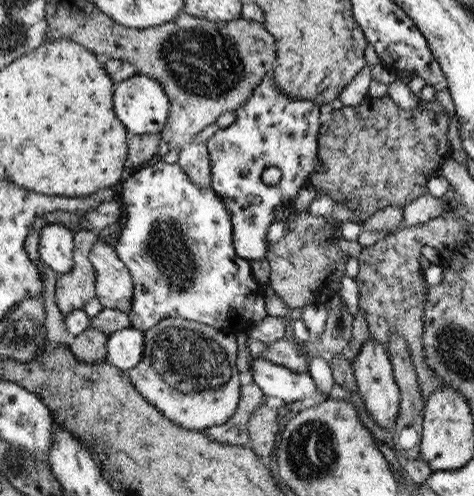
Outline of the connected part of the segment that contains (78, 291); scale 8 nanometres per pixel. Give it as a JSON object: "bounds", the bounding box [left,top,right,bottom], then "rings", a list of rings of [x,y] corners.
{"bounds":[55,229,99,316],"rings":[[[77,229],[75,234],[75,267],[70,273],[57,277],[55,301],[67,316],[72,310],[83,309],[95,298],[95,267],[91,264],[92,246],[99,240],[99,230]]]}

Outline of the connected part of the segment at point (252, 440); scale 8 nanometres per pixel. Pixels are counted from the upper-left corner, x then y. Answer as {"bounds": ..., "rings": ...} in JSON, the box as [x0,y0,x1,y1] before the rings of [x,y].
{"bounds":[248,398,279,457],"rings":[[[264,398],[248,419],[248,446],[260,456],[271,457],[273,450],[277,448],[276,434],[279,430],[278,411],[268,406]]]}

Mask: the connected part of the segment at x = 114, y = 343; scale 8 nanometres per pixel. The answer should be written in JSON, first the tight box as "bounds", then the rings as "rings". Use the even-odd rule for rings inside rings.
{"bounds":[107,326,144,373],"rings":[[[132,326],[108,335],[107,362],[128,373],[142,360],[144,334]]]}

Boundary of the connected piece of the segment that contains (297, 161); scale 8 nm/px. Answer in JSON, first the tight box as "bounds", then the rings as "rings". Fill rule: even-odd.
{"bounds":[207,72,322,261],"rings":[[[270,72],[252,91],[251,98],[248,98],[247,102],[238,107],[234,113],[236,115],[234,123],[218,129],[207,141],[211,186],[222,197],[228,212],[231,213],[235,252],[248,261],[263,260],[267,255],[267,231],[276,221],[274,211],[285,204],[292,207],[292,200],[299,194],[302,186],[310,184],[310,175],[314,171],[322,171],[322,164],[318,160],[320,106],[310,100],[290,98],[289,95],[282,94],[282,90],[276,88],[274,76]],[[269,166],[276,166],[282,172],[282,179],[278,185],[269,186],[262,181],[262,172]]]}

